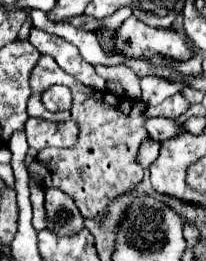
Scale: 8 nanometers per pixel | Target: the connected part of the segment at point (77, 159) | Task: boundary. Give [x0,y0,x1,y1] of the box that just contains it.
[28,55,190,217]

